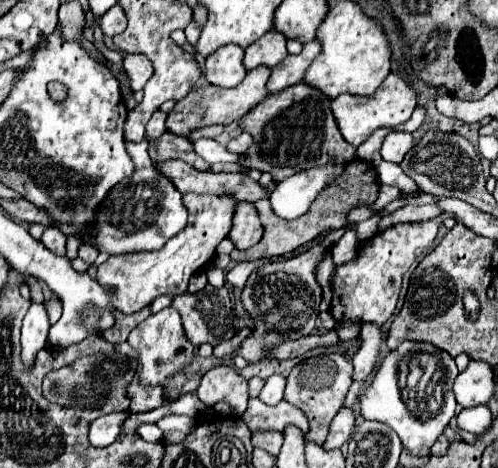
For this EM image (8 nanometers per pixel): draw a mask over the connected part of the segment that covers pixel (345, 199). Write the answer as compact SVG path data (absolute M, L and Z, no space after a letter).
M351 161L345 165L343 173L327 183L323 187L323 191L317 195L317 199L311 203L309 211L295 219L295 221L283 221L281 217L275 217L275 213L271 213L271 207L269 207L269 201L267 197L255 201L255 209L259 213L259 219L261 219L261 225L265 229L263 233L263 239L253 245L251 249L247 251L233 251L231 253L231 259L237 259L237 261L255 261L255 259L263 259L263 257L273 257L273 255L283 255L283 253L289 253L309 241L313 241L321 231L325 229L341 229L347 225L347 213L355 207L355 201L367 201L367 203L373 203L379 195L379 187L381 187L381 181L377 177L377 171L371 163L367 161Z

